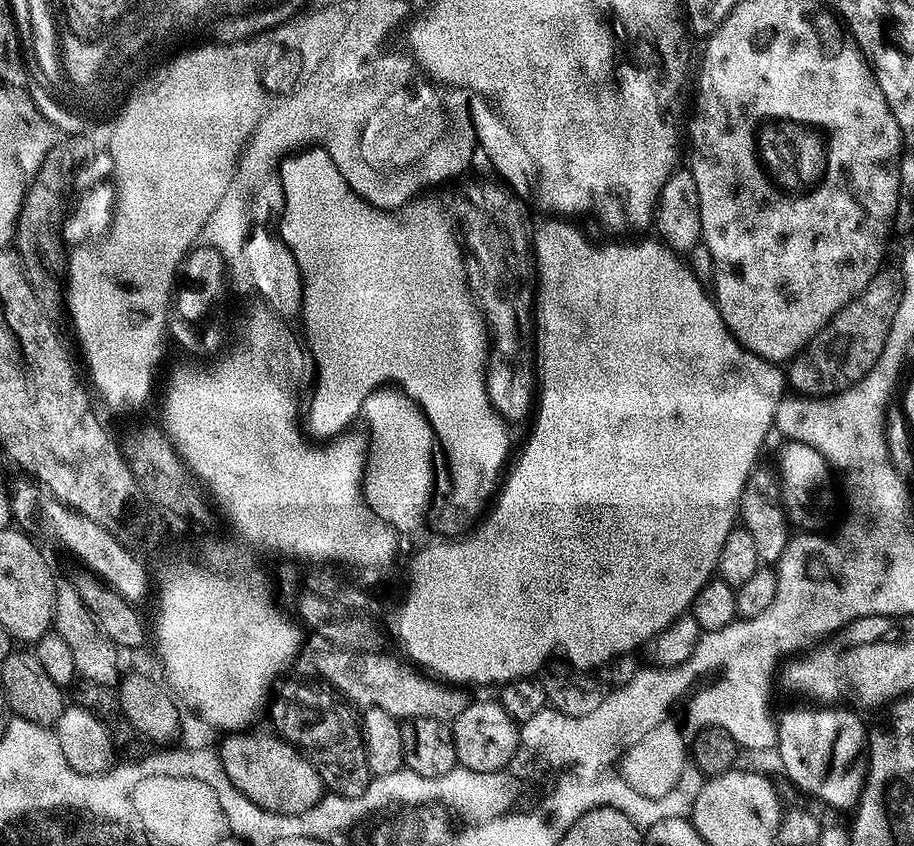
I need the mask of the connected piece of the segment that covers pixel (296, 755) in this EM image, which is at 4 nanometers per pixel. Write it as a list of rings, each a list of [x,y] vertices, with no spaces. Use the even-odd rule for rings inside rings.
[[[236,730],[221,742],[218,755],[226,770],[226,778],[250,802],[270,810],[274,814],[301,816],[325,795],[326,789],[318,770],[314,770],[311,759],[301,749],[275,734],[259,736],[253,730]]]

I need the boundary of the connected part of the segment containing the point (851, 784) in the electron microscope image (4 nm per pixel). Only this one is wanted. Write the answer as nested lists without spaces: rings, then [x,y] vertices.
[[[816,706],[820,708],[788,708],[779,713],[776,726],[776,747],[782,758],[783,775],[792,779],[796,788],[808,796],[817,796],[832,808],[855,809],[860,801],[866,775],[866,724],[848,706]]]

